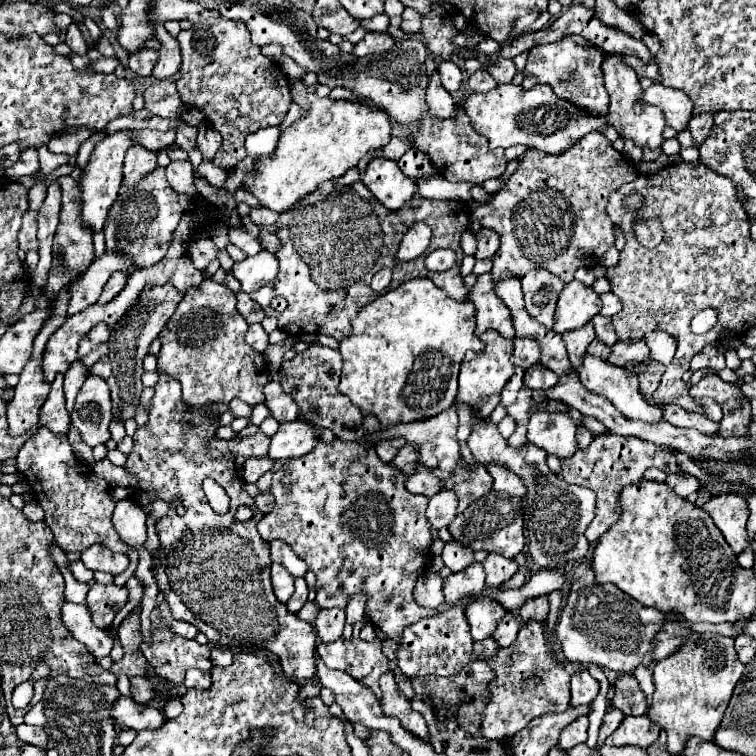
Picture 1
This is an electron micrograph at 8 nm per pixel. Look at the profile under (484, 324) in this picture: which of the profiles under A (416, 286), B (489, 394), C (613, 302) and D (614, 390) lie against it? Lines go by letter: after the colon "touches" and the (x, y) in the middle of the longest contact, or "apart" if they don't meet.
A: touches (475, 315)
B: touches (498, 333)
C: apart
D: apart

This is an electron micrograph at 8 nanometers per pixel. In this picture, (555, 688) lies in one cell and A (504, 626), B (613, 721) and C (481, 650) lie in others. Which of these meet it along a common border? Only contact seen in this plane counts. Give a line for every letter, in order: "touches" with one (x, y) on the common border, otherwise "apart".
A: touches (514, 639)
B: apart
C: touches (495, 655)

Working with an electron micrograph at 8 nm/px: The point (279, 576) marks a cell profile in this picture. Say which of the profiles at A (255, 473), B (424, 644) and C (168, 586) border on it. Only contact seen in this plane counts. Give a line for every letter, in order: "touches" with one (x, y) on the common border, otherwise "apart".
A: apart
B: apart
C: touches (277, 597)

